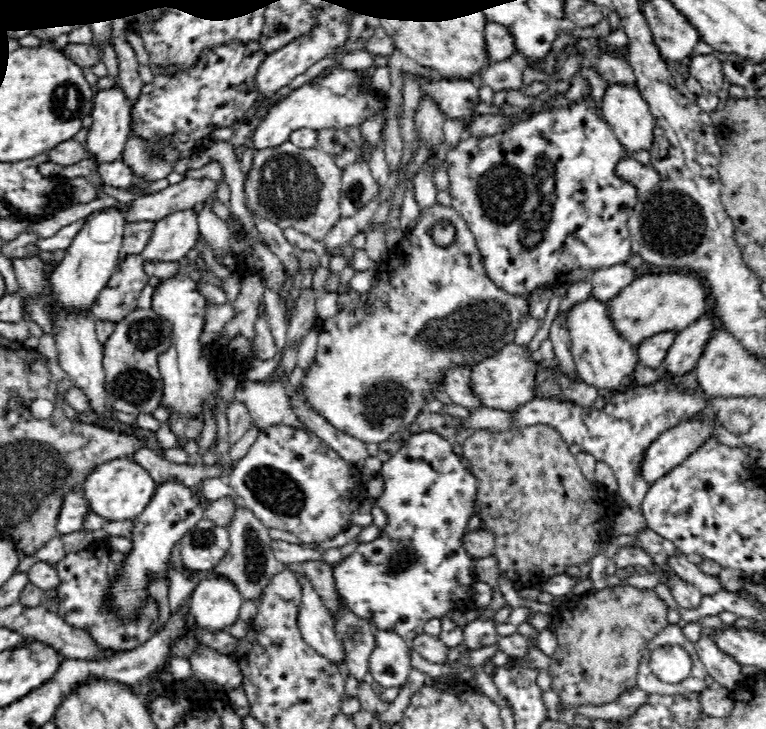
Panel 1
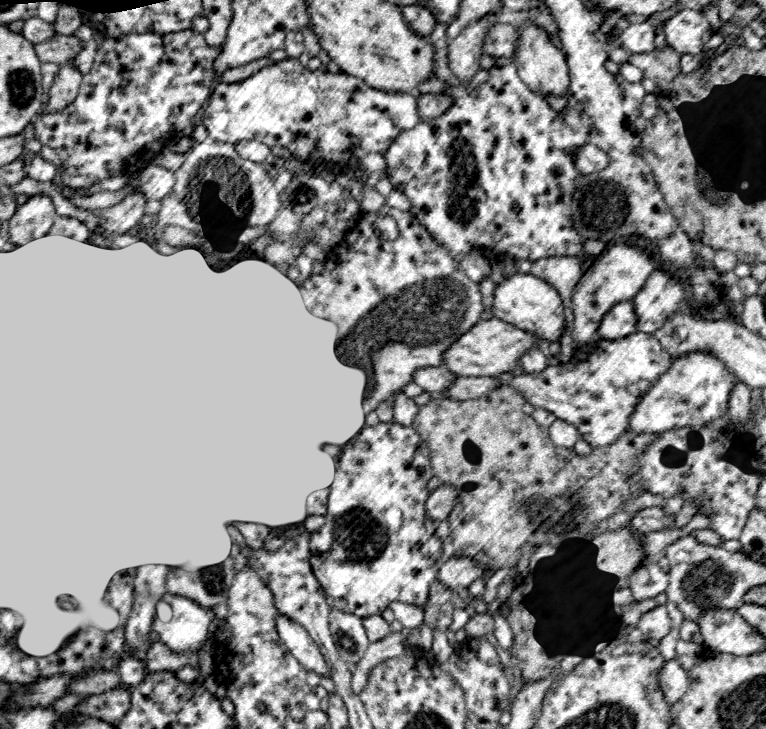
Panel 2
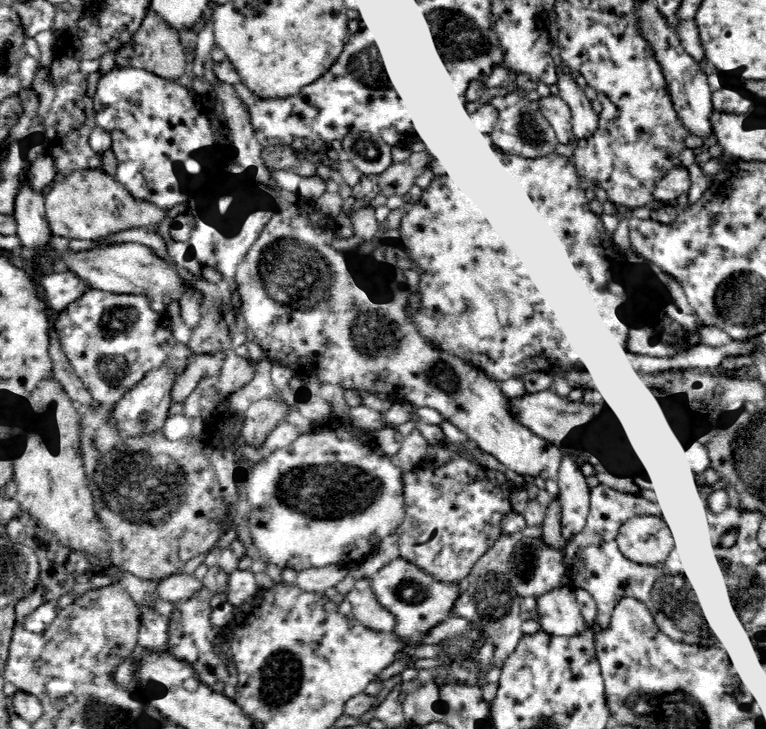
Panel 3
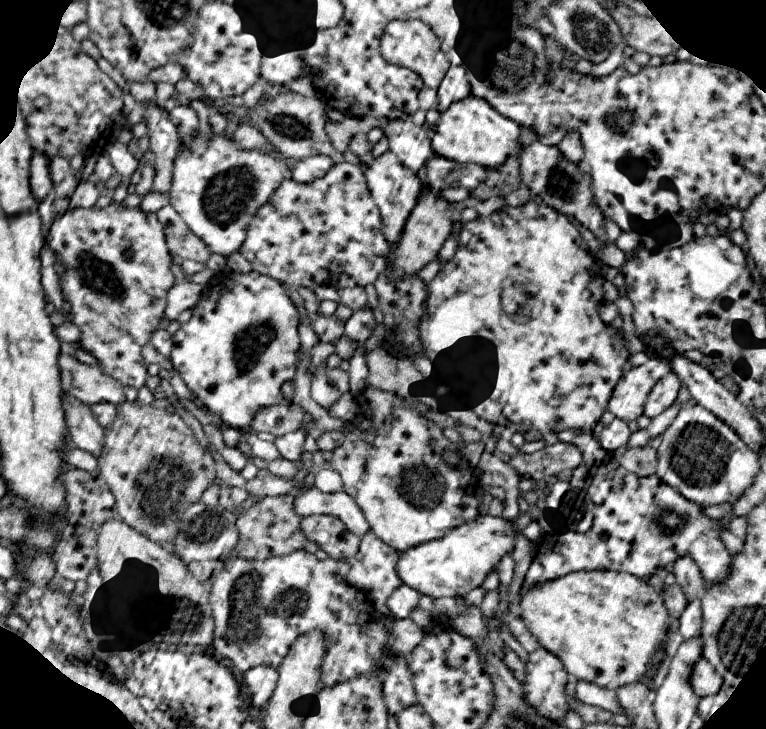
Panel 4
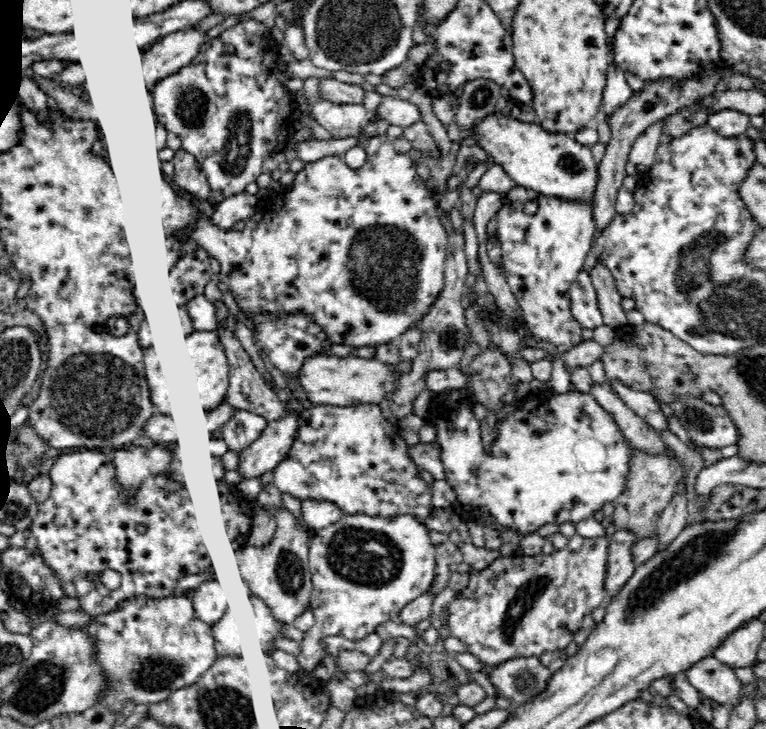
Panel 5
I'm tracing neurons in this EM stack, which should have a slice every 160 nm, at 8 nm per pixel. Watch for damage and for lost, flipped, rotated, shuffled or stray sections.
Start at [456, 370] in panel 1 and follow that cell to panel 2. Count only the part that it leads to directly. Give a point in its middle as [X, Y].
[433, 379]

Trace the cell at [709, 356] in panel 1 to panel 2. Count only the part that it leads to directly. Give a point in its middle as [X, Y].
[757, 362]

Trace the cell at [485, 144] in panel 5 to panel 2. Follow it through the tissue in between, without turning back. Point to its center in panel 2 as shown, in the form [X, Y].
[532, 306]

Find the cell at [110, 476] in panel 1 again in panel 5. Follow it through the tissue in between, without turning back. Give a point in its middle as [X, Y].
[202, 368]

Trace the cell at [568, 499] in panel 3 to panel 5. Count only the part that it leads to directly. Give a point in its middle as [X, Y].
[244, 428]

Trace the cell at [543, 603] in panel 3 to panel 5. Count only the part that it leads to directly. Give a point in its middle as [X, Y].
[211, 599]

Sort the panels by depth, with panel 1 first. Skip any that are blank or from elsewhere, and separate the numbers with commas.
1, 2, 3, 4, 5

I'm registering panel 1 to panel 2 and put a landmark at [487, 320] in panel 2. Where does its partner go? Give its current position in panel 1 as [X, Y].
[544, 338]

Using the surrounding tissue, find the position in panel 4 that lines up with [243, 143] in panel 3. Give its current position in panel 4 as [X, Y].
[503, 597]

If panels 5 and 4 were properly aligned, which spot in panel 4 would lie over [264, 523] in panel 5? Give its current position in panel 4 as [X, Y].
[319, 123]

